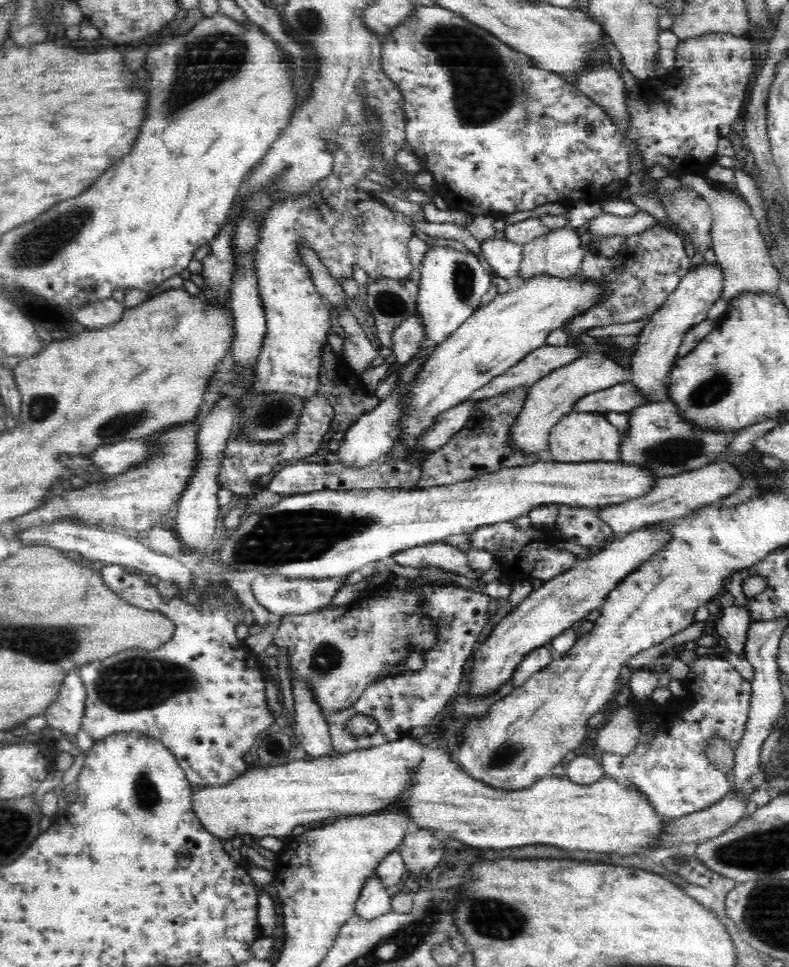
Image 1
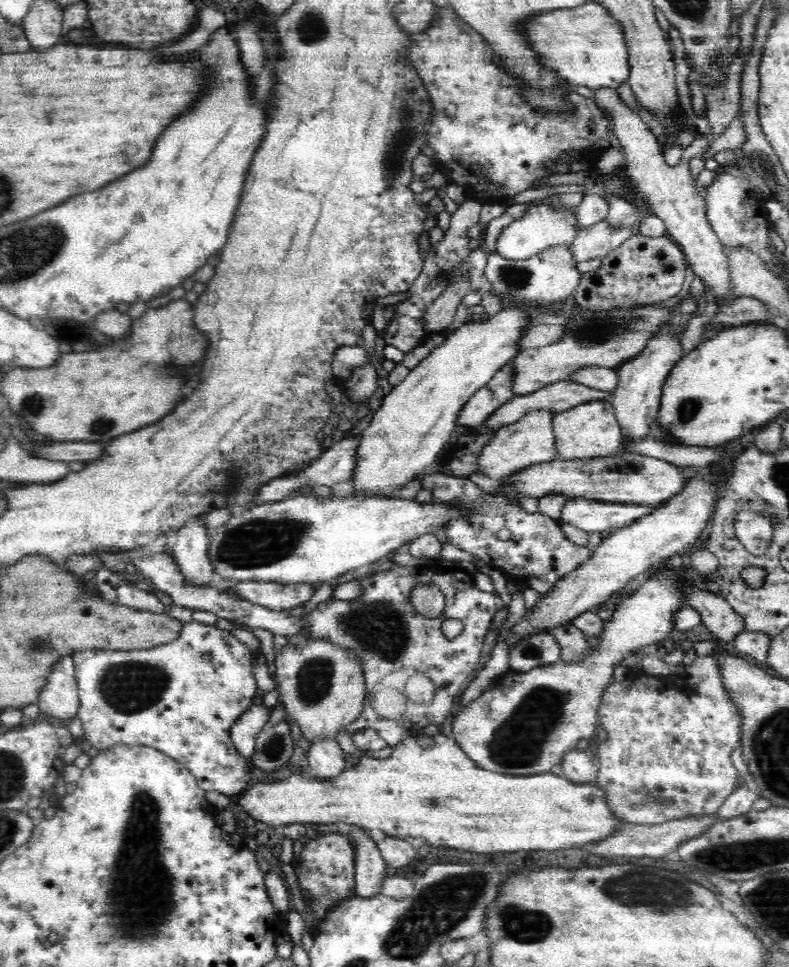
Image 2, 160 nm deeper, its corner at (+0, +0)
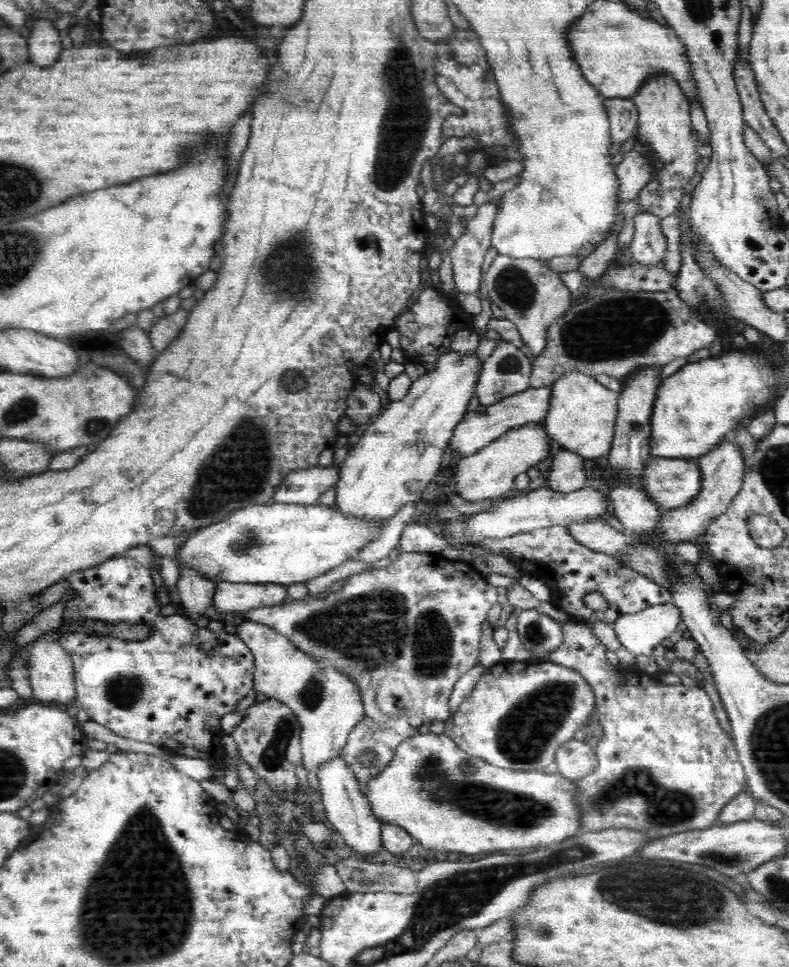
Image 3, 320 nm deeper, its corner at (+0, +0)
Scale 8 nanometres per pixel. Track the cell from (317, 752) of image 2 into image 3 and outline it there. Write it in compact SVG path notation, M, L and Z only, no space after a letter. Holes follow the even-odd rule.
M338 756L328 760L316 773L319 781L319 792L325 808L325 816L333 824L333 828L344 842L353 848L353 855L376 854L383 848L381 841L381 823L374 811L370 810L370 803L362 794L362 788L358 786L358 779L348 768L345 760Z

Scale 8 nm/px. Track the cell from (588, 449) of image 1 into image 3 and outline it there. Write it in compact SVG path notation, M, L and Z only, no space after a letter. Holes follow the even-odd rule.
M569 372L551 384L549 407L542 421L546 433L557 448L580 454L584 459L608 456L618 419L618 396L590 375Z

